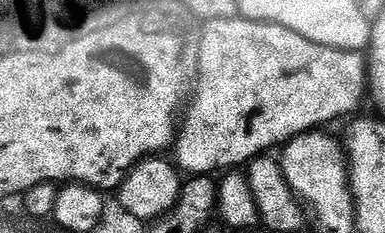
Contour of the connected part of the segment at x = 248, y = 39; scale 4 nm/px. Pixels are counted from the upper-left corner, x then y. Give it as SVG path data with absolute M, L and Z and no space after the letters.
M242 17L214 24L206 33L206 46L196 51L198 88L172 145L173 160L183 174L214 175L217 169L230 171L263 156L273 145L285 146L301 133L317 130L322 117L322 89L330 89L334 95L350 93L348 101L356 109L362 105L362 96L367 96L368 61L363 54L361 57L330 43L324 46L312 43L306 35L288 25L253 19L247 22L243 29Z

